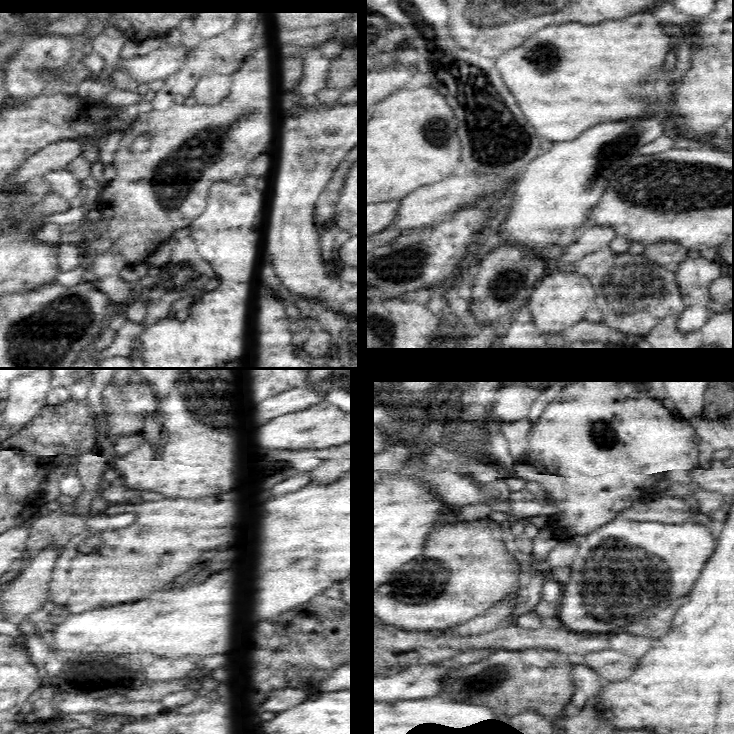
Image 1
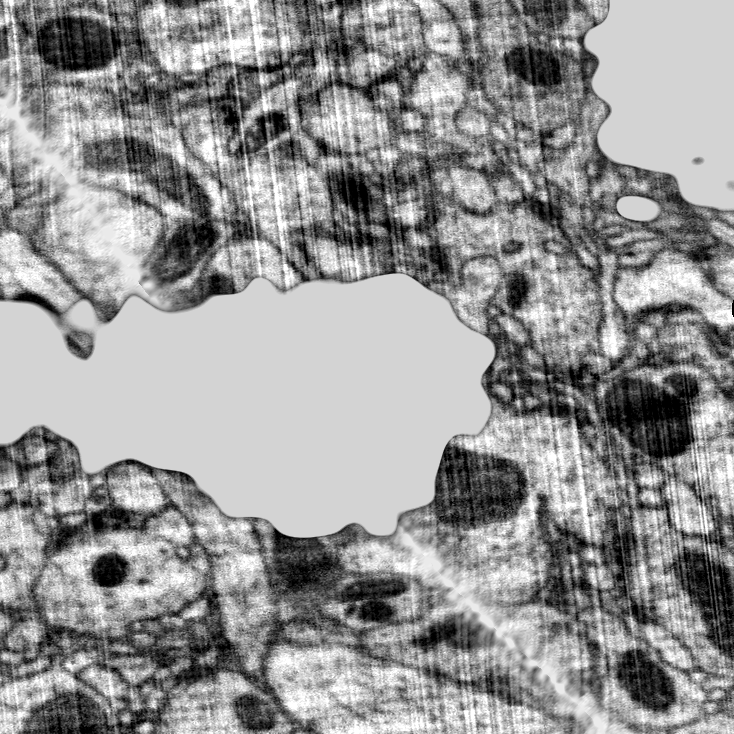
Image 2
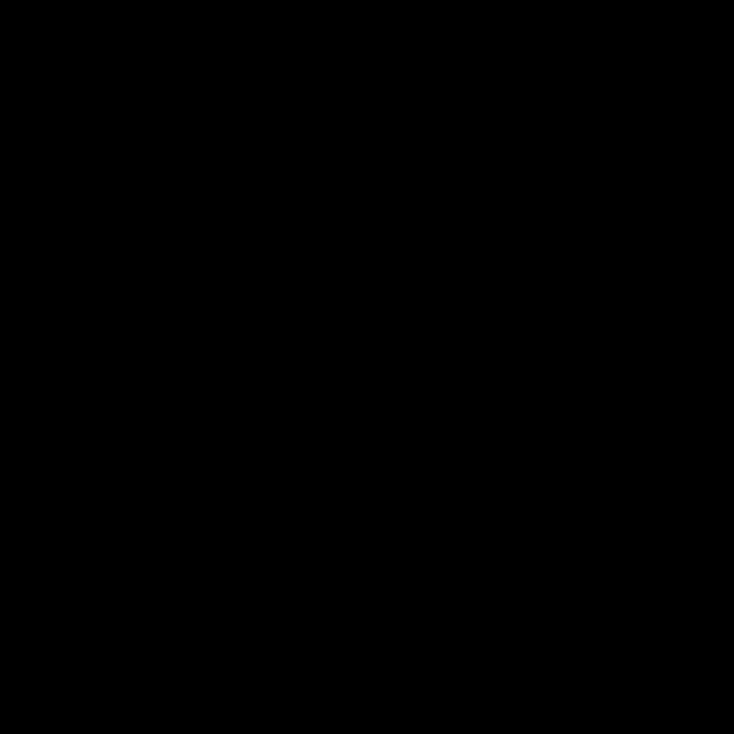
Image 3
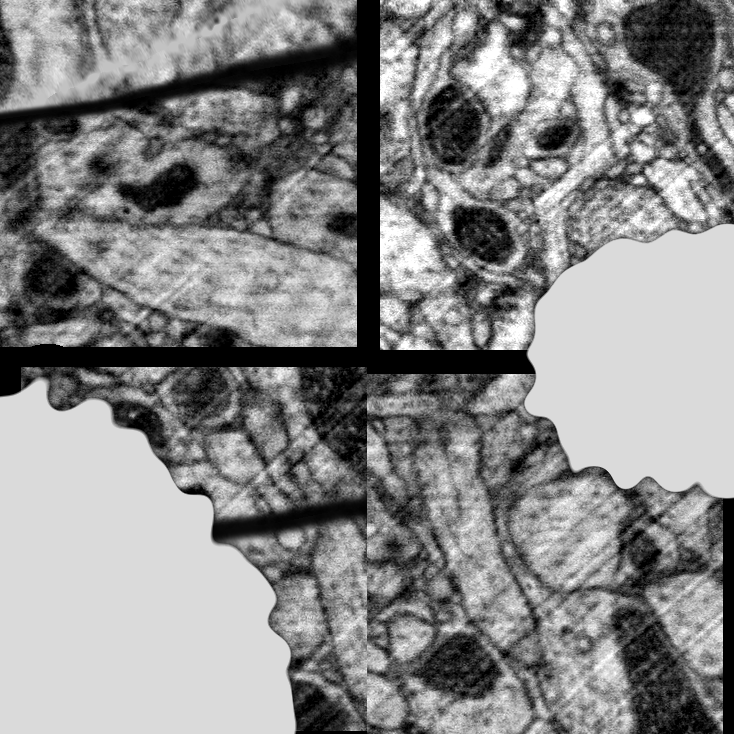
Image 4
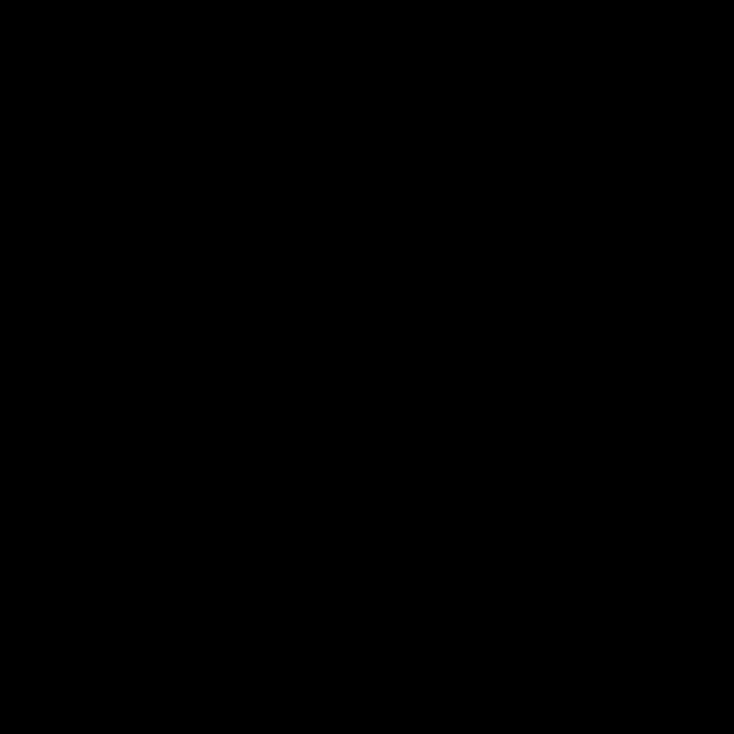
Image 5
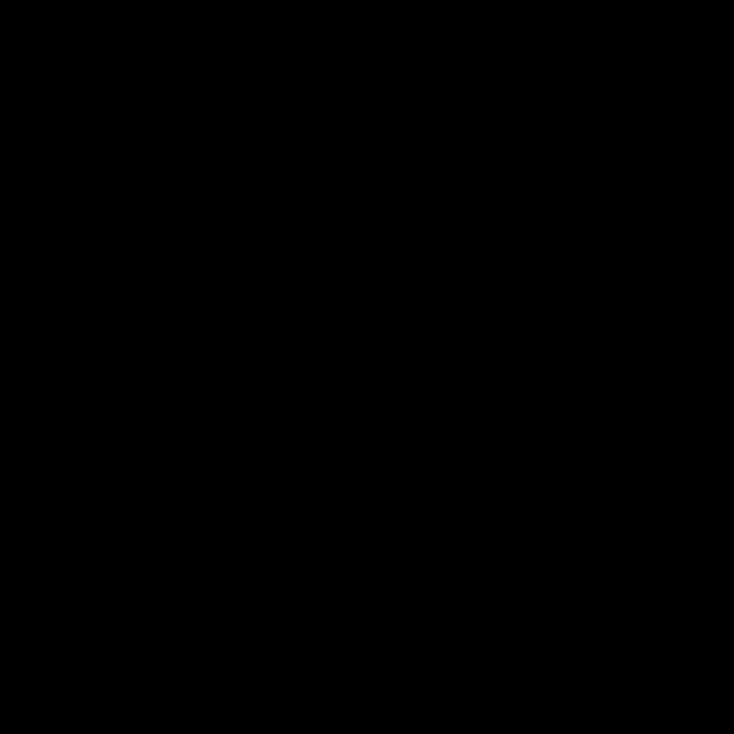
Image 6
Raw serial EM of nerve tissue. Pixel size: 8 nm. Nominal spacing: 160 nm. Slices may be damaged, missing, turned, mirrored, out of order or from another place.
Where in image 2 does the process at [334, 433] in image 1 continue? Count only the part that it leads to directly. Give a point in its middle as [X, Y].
[365, 555]

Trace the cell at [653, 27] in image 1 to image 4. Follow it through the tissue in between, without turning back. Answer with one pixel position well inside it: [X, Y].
[570, 532]

